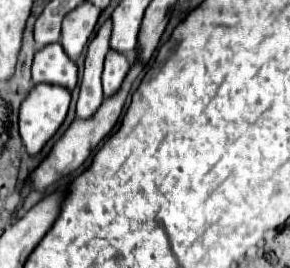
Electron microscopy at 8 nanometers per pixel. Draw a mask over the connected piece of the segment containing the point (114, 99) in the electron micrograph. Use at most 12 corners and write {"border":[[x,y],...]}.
{"border":[[139,57],[93,119],[75,119],[31,173],[45,191],[83,165],[119,119]]}

